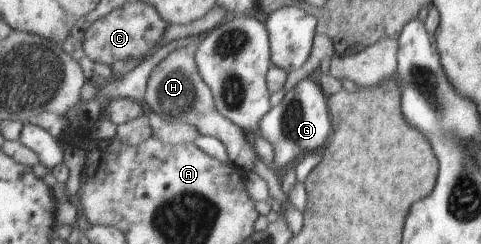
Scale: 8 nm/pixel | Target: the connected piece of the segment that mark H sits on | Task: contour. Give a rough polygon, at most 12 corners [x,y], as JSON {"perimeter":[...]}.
{"perimeter":[[177,48],[152,69],[144,106],[218,138],[232,165],[257,160],[218,112],[194,54]]}

